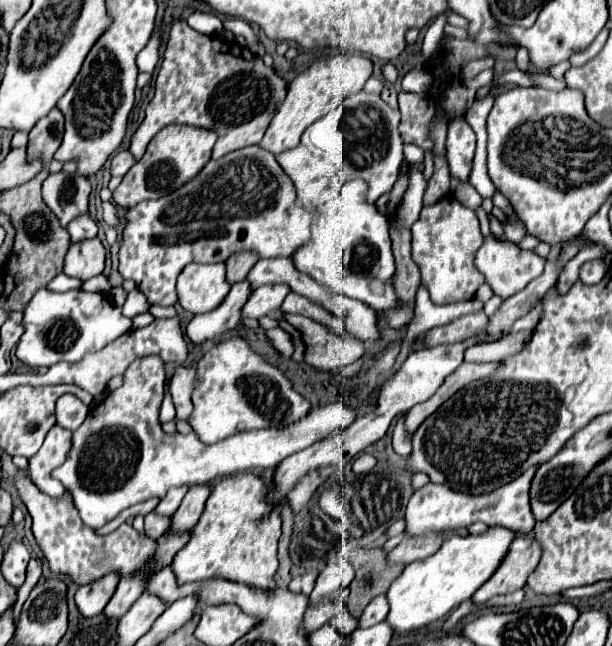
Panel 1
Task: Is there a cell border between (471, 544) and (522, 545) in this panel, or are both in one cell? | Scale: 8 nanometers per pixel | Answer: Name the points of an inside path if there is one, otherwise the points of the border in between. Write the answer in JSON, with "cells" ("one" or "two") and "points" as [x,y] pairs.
{"cells":"two","points":[[471,600],[472,595],[496,572],[498,565],[504,560],[517,534]]}

